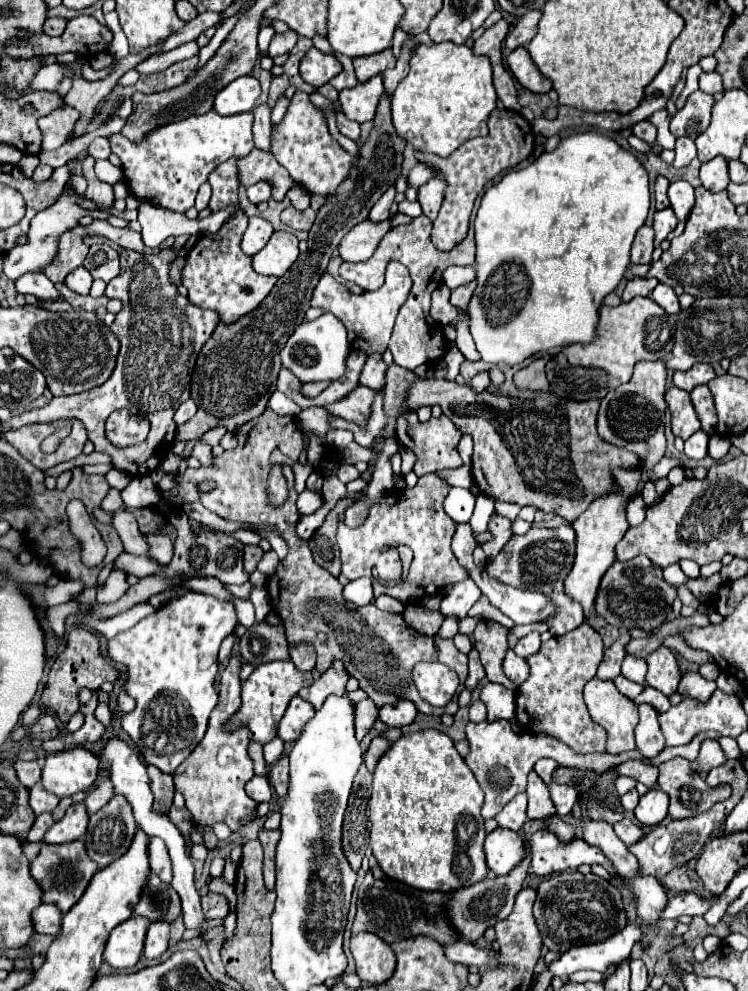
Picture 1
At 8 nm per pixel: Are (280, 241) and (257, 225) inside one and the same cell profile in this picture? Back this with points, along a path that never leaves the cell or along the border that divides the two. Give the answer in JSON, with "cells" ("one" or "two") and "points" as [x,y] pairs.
{"cells":"two","points":[[252,258],[255,253],[258,253],[267,245],[274,231]]}

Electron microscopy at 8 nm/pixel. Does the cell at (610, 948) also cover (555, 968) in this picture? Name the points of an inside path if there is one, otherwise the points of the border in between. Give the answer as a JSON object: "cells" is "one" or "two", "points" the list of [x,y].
{"cells":"one","points":[[569,964]]}

